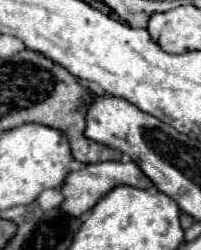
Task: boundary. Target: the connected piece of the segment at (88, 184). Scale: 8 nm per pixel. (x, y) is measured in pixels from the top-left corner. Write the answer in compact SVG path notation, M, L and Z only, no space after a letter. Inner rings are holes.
M106 161L106 163L94 163L94 165L84 165L80 171L70 173L64 179L62 185L62 195L64 201L60 203L60 213L68 215L68 217L80 217L86 211L90 211L94 207L94 203L104 197L110 189L118 187L118 185L130 185L130 187L138 187L138 189L154 189L152 181L138 169L136 163L128 161L128 163L120 163L120 161Z

